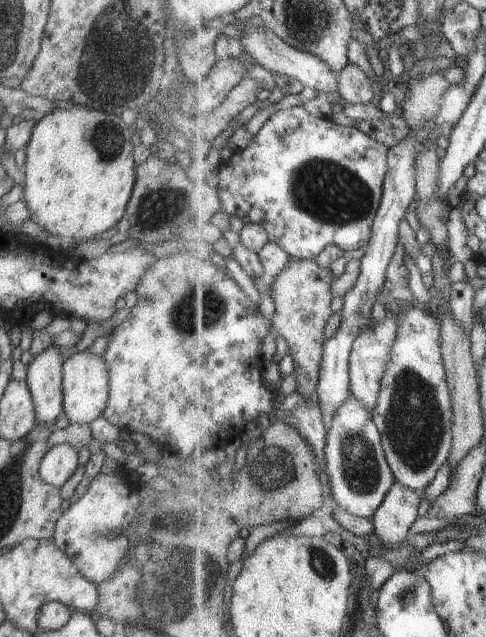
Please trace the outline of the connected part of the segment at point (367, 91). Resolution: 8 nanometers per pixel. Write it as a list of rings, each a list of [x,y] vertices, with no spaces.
[[[348,63],[348,66],[339,72],[338,92],[345,108],[350,104],[370,104],[374,100],[372,80],[358,64]]]

